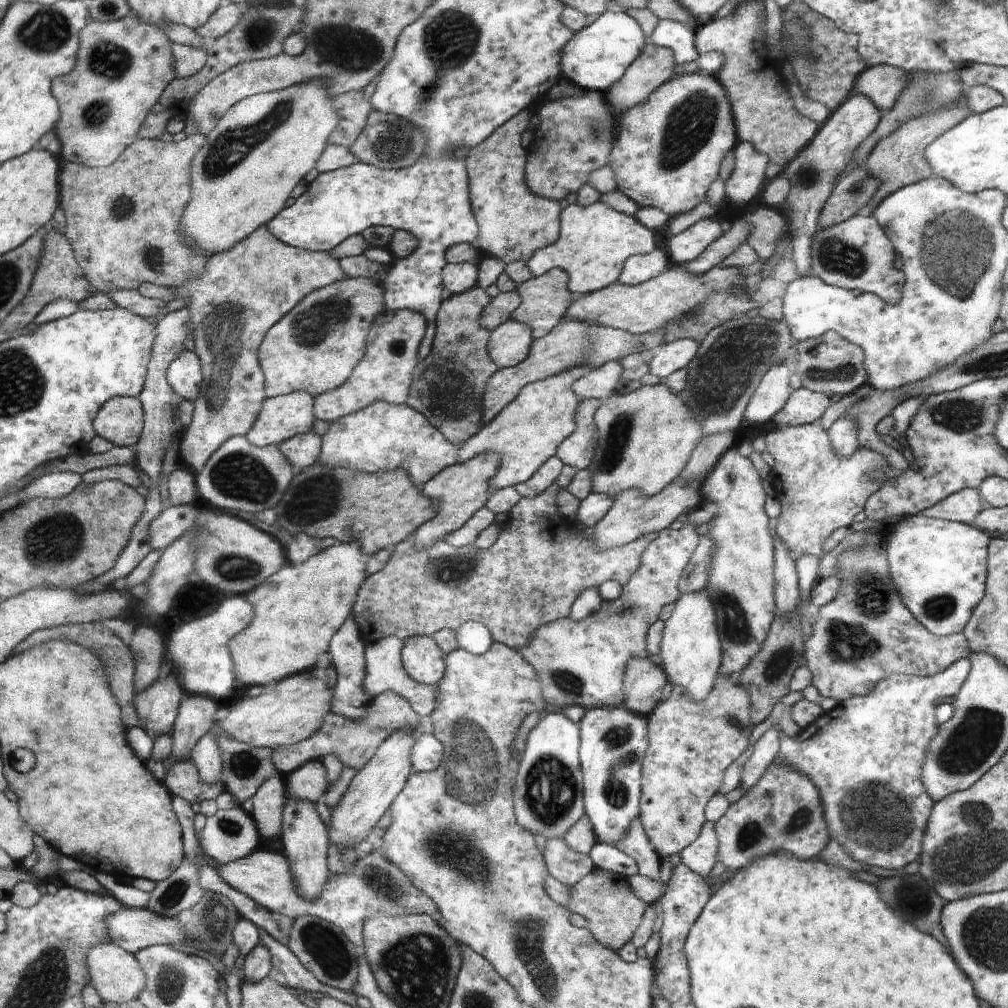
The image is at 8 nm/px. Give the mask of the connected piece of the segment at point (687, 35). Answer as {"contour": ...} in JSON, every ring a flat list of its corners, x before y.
{"contour":[[659,19,649,38,661,47,671,48,677,64,694,62,700,58,695,47,695,31,675,20]]}

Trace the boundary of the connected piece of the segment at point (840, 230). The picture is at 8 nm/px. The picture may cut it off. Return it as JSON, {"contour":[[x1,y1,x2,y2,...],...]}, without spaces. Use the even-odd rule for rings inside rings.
{"contour":[[859,213,828,228,817,229,810,243,811,268,826,284,872,293,896,304,904,290,905,273,896,270,897,251,878,221,869,213]]}

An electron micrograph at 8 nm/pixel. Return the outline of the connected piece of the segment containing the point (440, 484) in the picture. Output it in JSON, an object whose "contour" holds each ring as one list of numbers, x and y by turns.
{"contour":[[484,451,466,460,445,466,438,474,425,482,421,486,423,493,441,500,441,512,428,523,417,528,414,540,423,547,429,547,435,540,442,539,449,532,464,527,492,498,491,480,497,476,501,466,501,456,497,452]]}

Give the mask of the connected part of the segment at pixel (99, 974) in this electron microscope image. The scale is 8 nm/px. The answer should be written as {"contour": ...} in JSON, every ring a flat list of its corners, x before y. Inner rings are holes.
{"contour":[[106,943,94,947,89,952,89,963,93,972,92,984,98,987,100,994,113,1003,124,1004,140,999,149,984,145,966,136,954,128,952,122,945]]}

